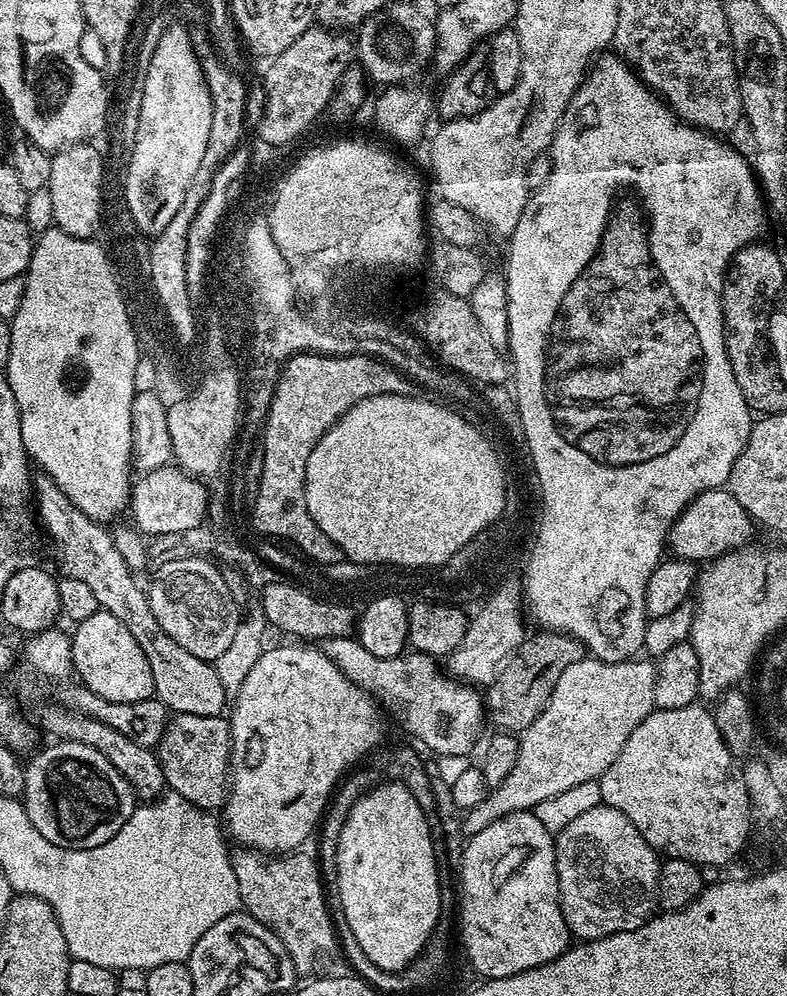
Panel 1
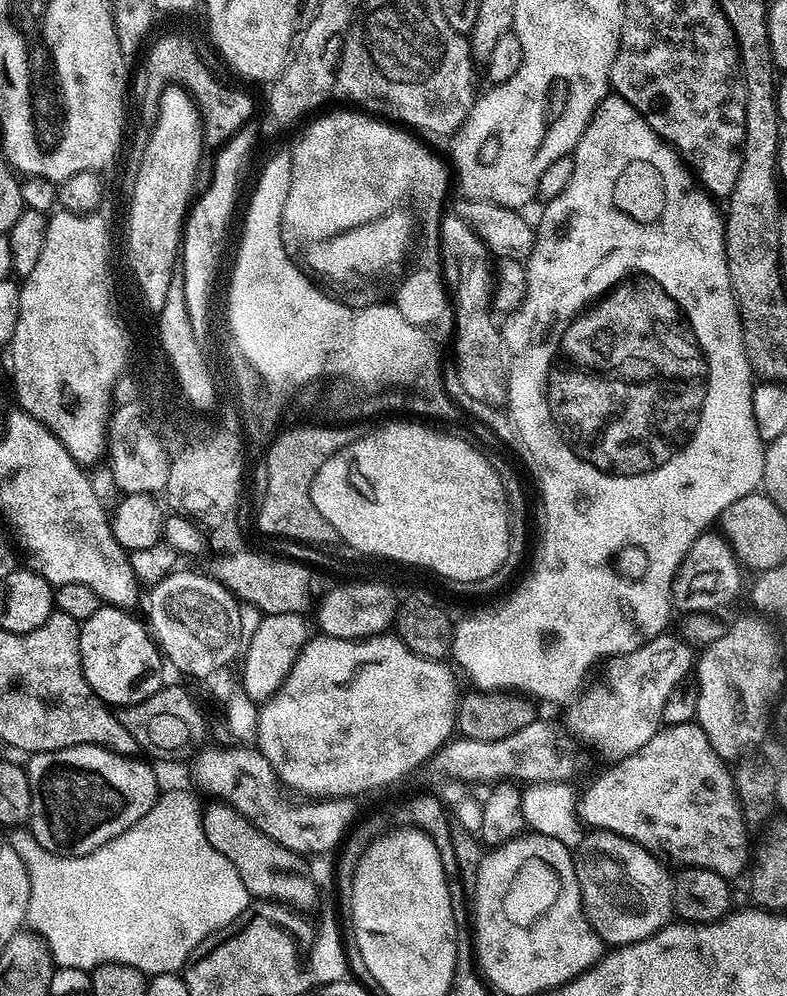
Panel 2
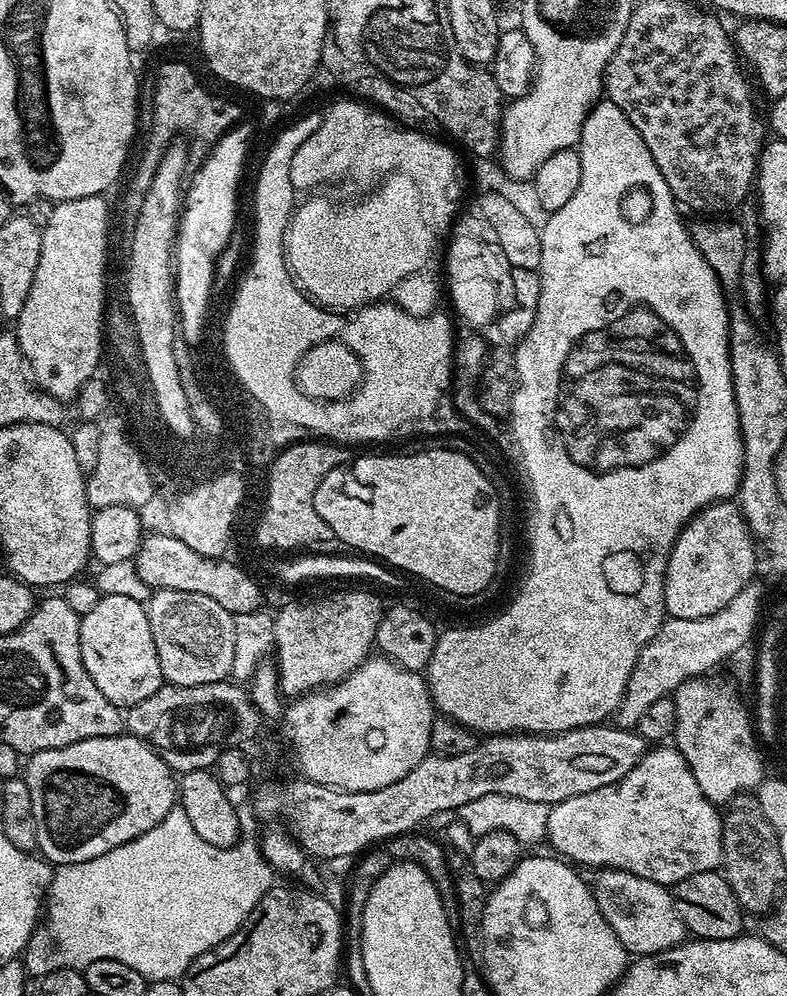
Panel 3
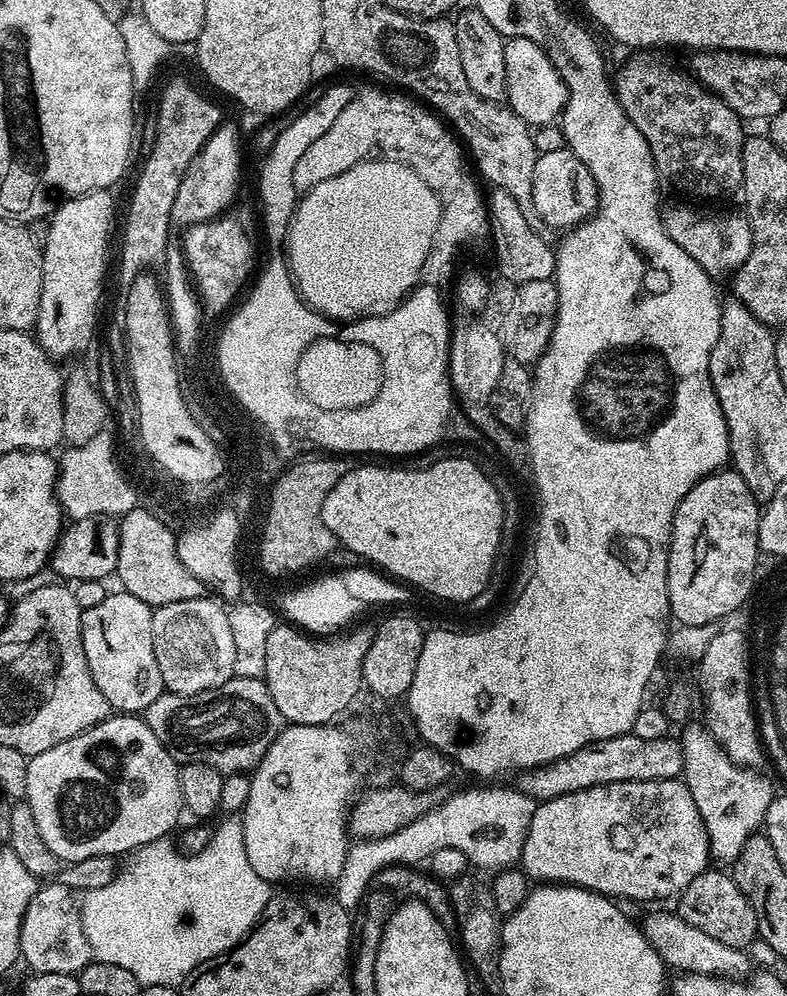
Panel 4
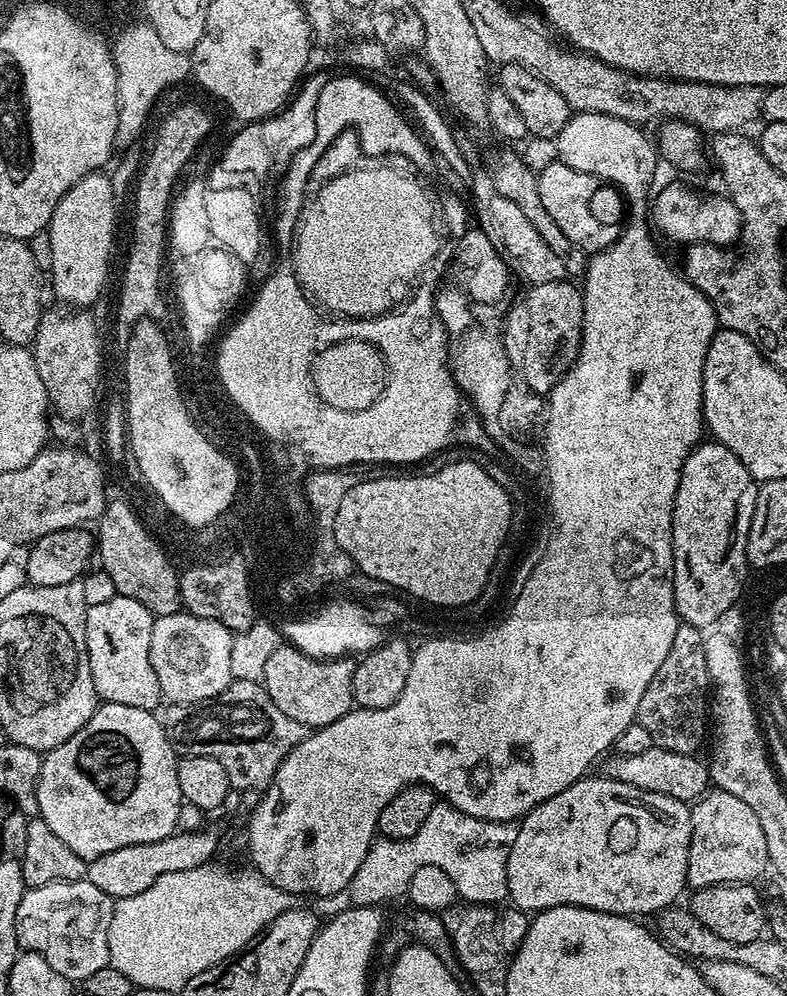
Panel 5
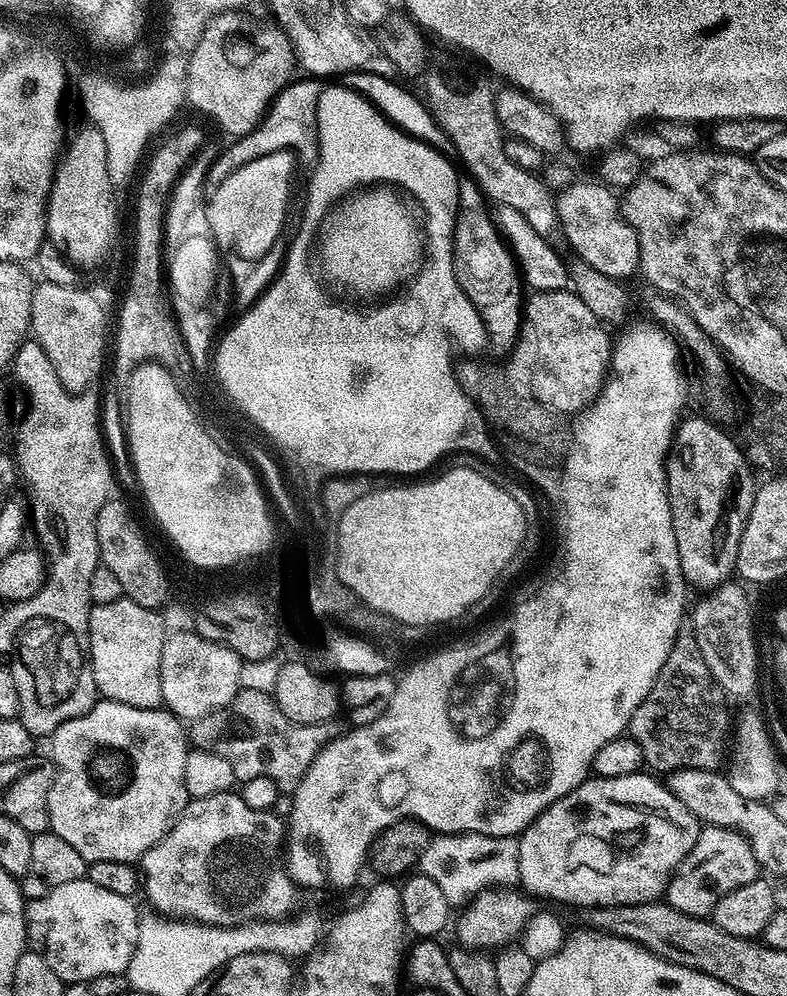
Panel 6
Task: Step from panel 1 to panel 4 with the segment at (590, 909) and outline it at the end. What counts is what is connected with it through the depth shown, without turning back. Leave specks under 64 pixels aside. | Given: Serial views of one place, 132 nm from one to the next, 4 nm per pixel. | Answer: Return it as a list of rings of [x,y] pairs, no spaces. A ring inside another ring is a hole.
[[[675,911],[656,912],[642,921],[642,931],[650,946],[664,959],[669,969],[677,968],[677,973],[693,972],[703,976],[723,976],[725,978],[744,978],[748,972],[748,952],[742,948],[725,946],[710,938],[710,934],[702,934],[698,926],[690,926]]]

